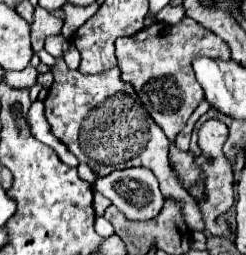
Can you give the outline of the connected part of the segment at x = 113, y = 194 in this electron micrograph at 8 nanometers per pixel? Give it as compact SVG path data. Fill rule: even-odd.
M126 168L98 178L94 190L102 192L128 220L152 220L164 206L164 196L152 170Z

